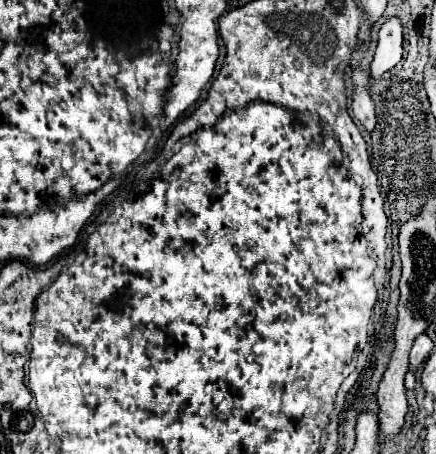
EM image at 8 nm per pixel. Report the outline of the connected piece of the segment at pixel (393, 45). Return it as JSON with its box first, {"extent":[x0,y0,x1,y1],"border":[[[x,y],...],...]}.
{"extent":[370,18,404,78],"border":[[[390,18],[388,22],[382,24],[380,34],[378,34],[378,48],[370,66],[372,78],[382,76],[386,70],[390,70],[392,66],[396,66],[402,58],[402,36],[404,36],[404,28],[402,28],[402,20],[400,18]]]}

